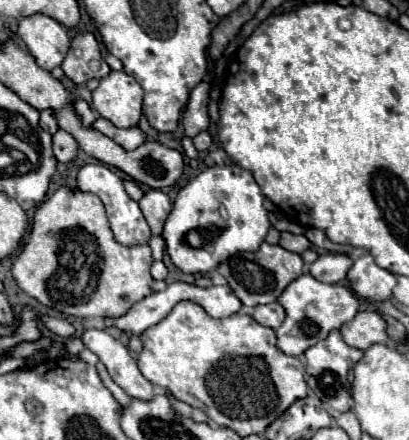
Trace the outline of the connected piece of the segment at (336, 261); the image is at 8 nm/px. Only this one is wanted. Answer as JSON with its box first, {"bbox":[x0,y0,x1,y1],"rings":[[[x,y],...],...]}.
{"bbox":[309,253,351,283],"rings":[[[323,253],[319,255],[319,259],[315,263],[311,263],[309,273],[321,281],[321,283],[341,283],[345,281],[345,275],[351,267],[351,259],[347,255],[339,255],[339,253]]]}

